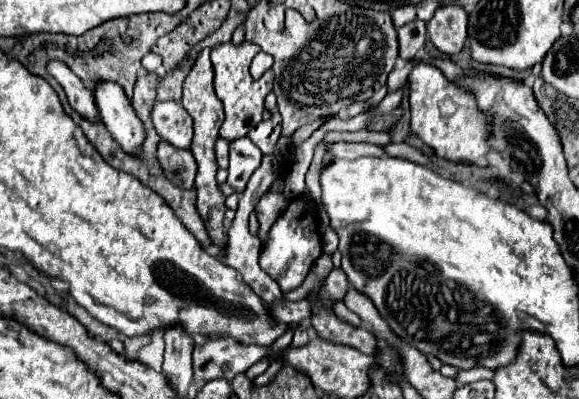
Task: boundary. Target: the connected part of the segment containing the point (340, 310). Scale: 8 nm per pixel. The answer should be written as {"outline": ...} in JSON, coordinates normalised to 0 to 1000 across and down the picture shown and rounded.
{"outline":[[[580,757],[580,762],[573,767],[573,777],[577,777],[577,787],[580,787],[584,797],[601,802],[601,807],[604,807],[604,812],[611,812],[611,817],[622,817],[622,812],[625,812],[625,802],[622,802],[611,782],[604,782],[594,762],[587,762],[587,757]]]}

